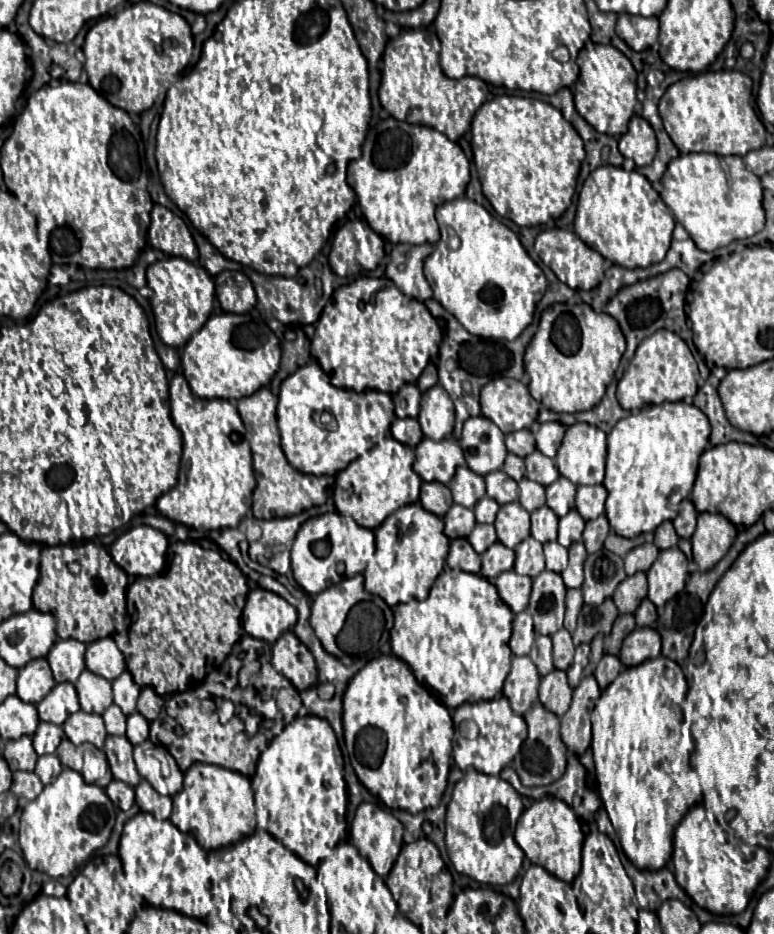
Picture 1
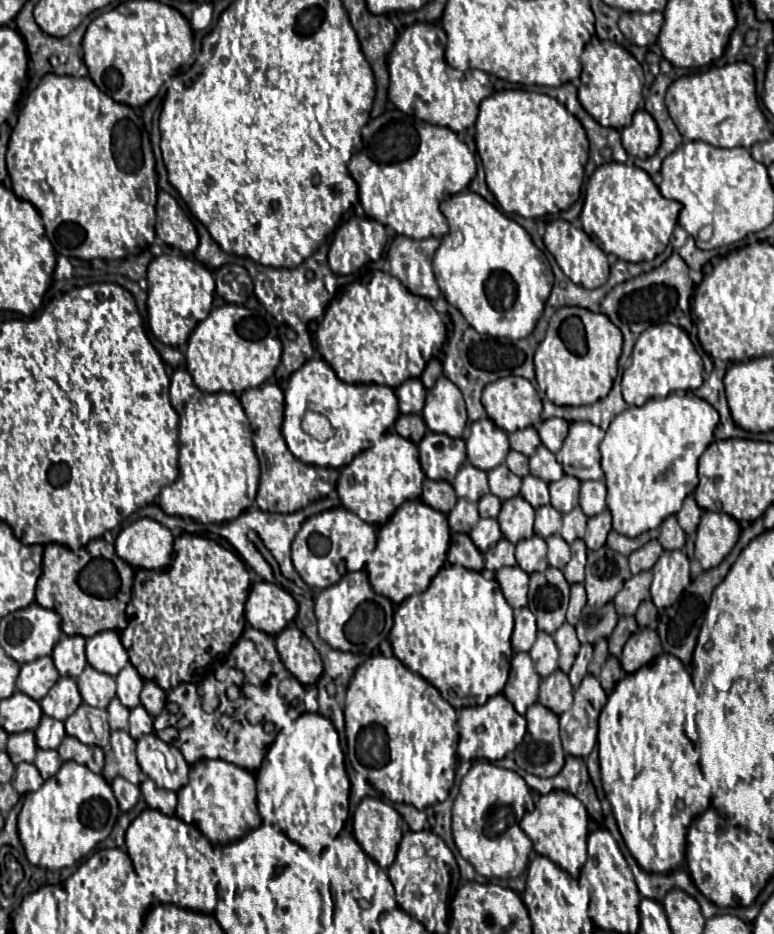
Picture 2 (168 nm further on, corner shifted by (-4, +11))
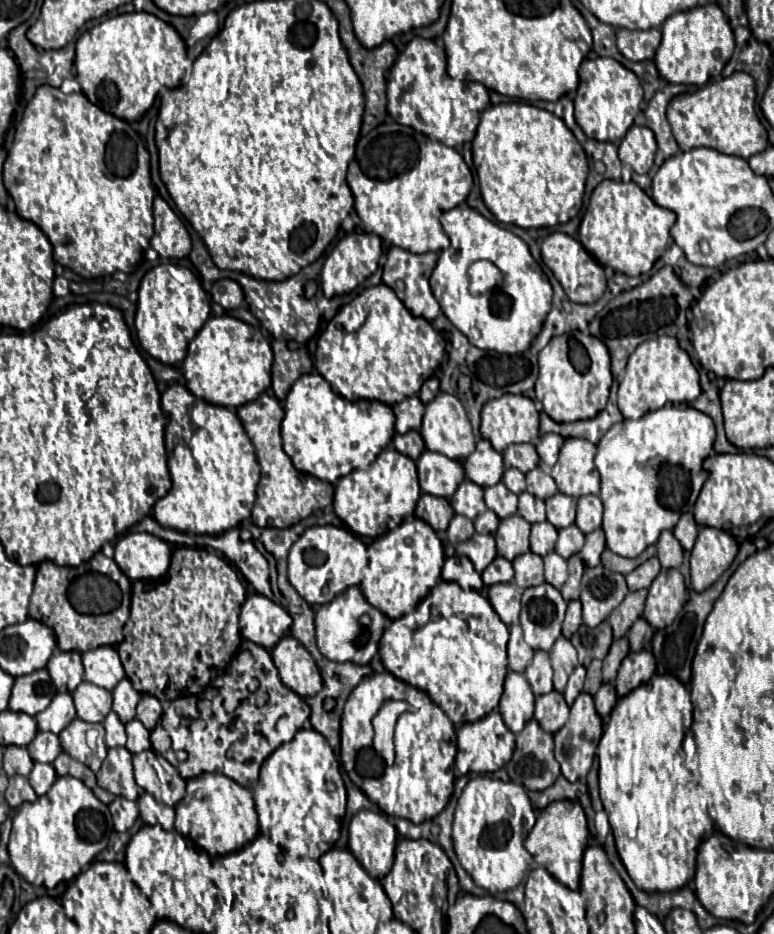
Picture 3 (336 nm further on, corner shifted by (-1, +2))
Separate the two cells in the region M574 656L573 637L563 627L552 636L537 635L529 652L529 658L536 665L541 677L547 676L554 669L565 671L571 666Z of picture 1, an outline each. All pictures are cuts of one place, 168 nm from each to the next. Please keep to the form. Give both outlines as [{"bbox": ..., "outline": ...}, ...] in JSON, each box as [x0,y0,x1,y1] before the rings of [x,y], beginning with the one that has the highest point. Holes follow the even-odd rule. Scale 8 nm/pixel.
[{"bbox":[550,628,575,671],"outline":[[[563,628],[550,636],[552,641],[552,656],[555,669],[565,671],[571,666],[575,656],[575,644],[569,630]]]},{"bbox":[529,635,555,677],"outline":[[[537,635],[534,645],[529,652],[529,658],[538,669],[538,674],[541,677],[550,674],[551,670],[555,669],[552,656],[552,641],[550,636]]]}]

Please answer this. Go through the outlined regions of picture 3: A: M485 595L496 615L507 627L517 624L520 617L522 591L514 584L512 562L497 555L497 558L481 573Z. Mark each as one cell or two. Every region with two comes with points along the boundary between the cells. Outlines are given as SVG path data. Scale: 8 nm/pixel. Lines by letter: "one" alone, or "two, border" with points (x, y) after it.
A: two, border (513, 582), (492, 583), (485, 588)

